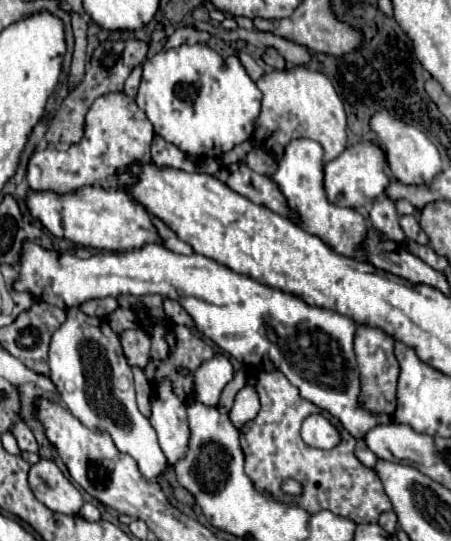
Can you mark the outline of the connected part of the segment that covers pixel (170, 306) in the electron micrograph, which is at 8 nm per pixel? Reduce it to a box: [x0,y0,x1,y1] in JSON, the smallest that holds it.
[164,299,192,327]

